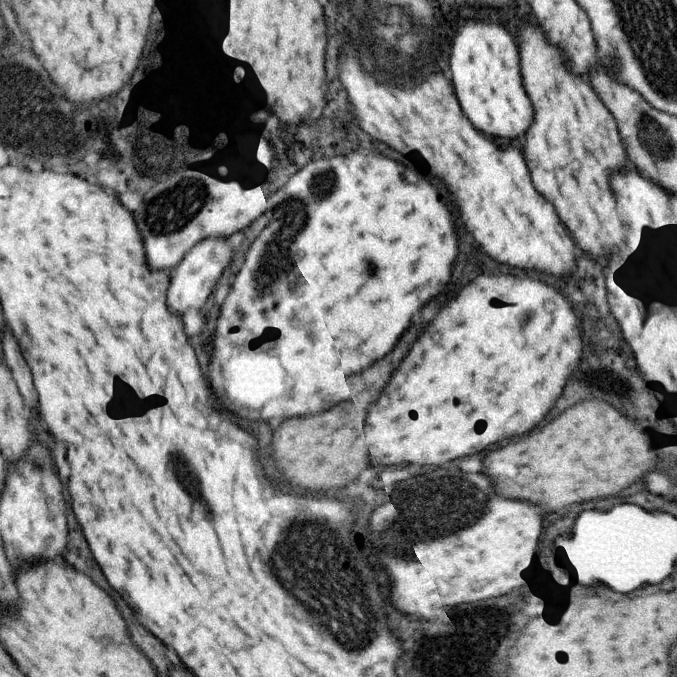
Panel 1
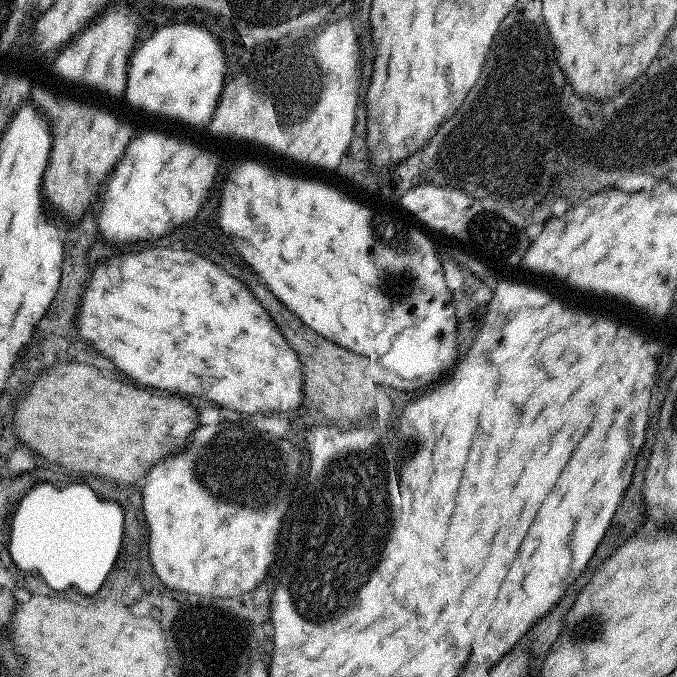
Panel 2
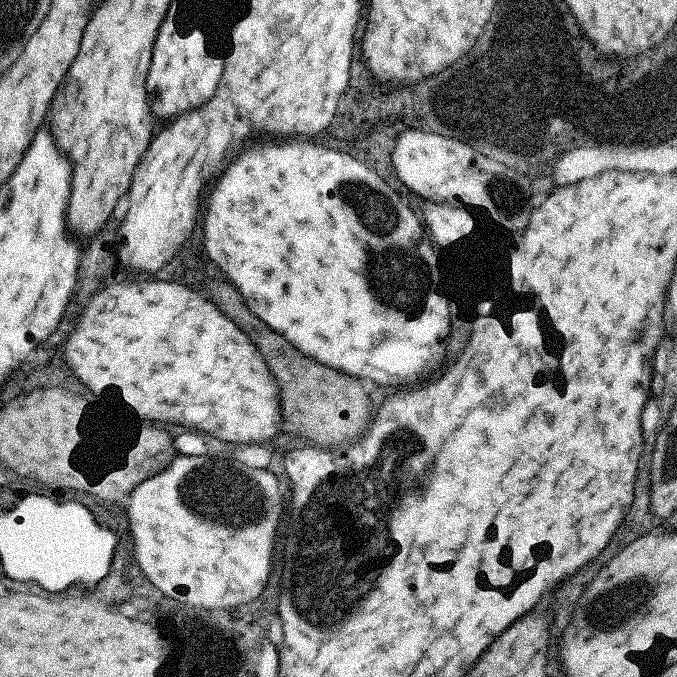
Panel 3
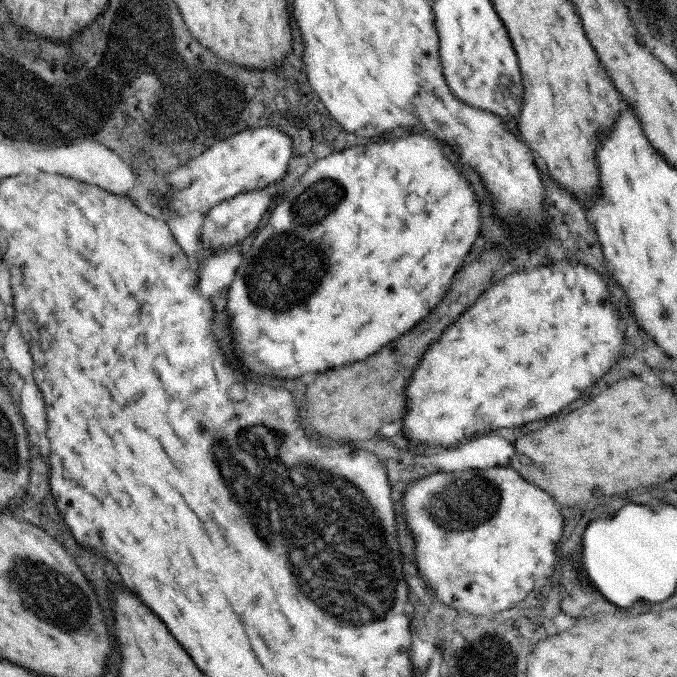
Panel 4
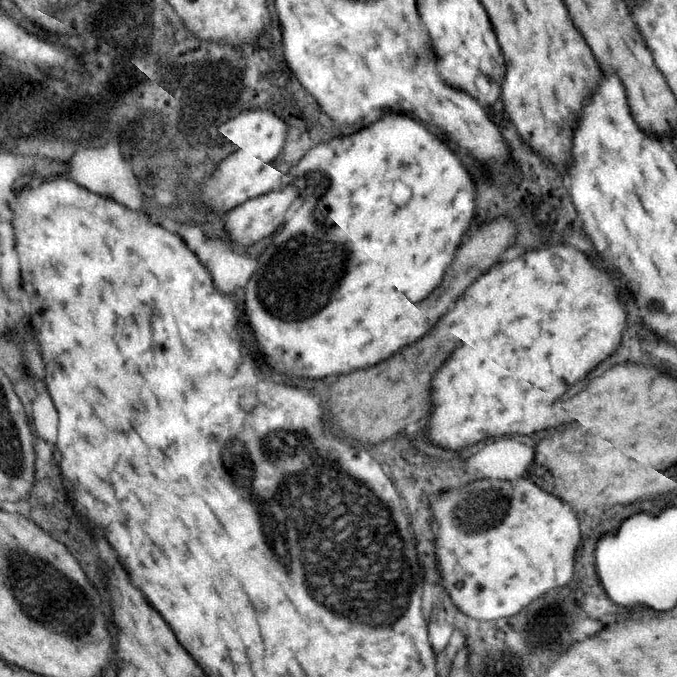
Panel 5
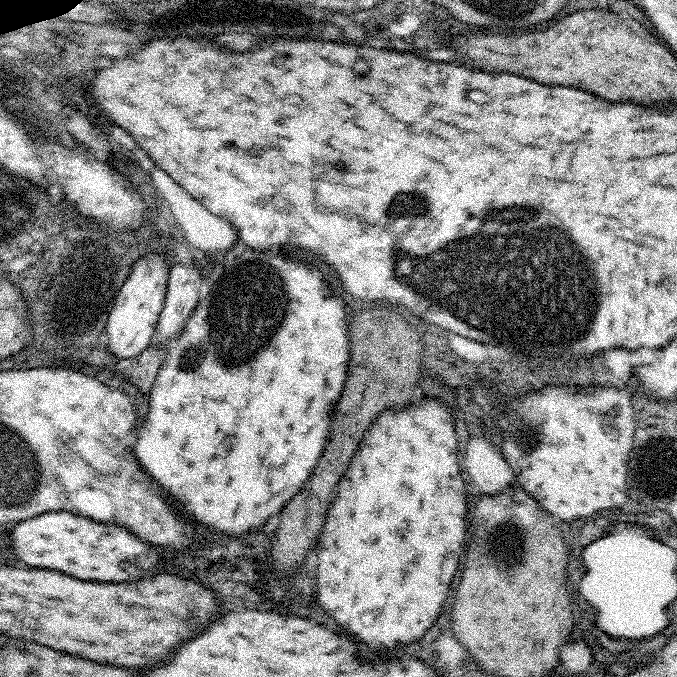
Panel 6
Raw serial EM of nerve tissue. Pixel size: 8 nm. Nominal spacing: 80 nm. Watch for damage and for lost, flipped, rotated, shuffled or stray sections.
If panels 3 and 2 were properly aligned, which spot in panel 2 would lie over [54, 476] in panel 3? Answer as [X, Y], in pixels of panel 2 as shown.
[67, 455]

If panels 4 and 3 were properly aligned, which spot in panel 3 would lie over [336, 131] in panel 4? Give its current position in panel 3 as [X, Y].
[335, 127]

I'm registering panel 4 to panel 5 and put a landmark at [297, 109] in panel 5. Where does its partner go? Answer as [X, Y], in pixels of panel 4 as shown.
[309, 118]

